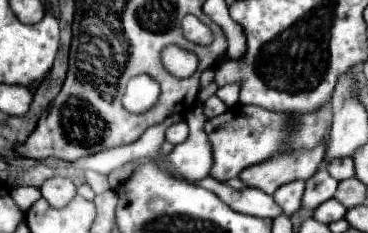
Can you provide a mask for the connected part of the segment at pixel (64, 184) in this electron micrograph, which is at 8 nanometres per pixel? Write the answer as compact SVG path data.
M54 176L46 180L40 190L52 208L62 208L76 196L76 186L72 184L72 180L62 176Z

